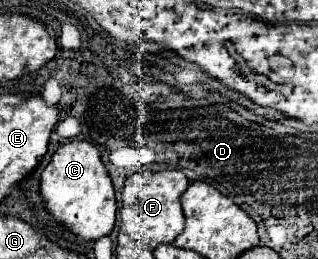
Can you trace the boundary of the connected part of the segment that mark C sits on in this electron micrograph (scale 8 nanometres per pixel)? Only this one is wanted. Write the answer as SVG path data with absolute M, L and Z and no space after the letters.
M69 140L57 148L41 174L41 196L53 218L85 240L99 240L115 226L115 188L101 162L99 148L87 140Z

